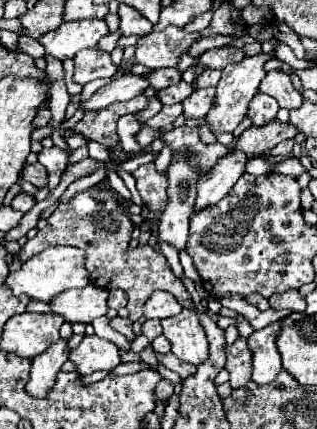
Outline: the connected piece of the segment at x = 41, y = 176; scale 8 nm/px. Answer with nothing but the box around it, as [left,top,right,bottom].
[23,162,49,188]

